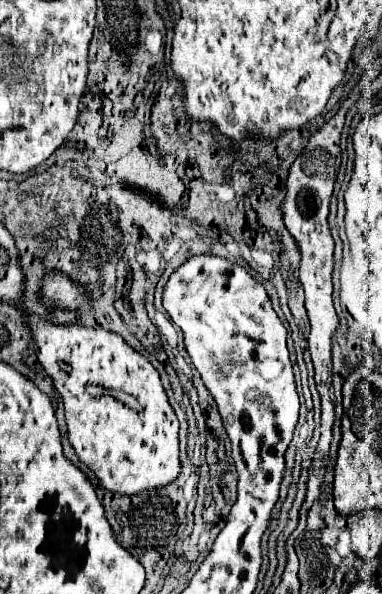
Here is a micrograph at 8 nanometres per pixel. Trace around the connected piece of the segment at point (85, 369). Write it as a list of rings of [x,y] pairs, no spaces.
[[[27,316],[27,320],[37,336],[37,360],[53,378],[53,384],[63,398],[69,442],[79,460],[95,474],[101,488],[113,494],[133,496],[175,482],[181,472],[179,420],[167,402],[159,372],[151,362],[115,332],[85,326],[55,326],[39,316]]]

